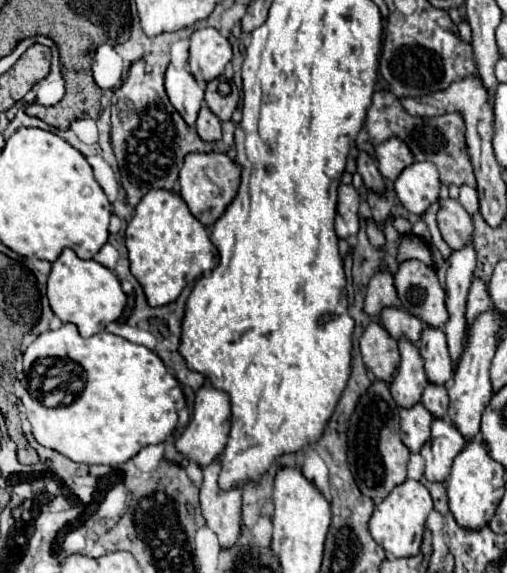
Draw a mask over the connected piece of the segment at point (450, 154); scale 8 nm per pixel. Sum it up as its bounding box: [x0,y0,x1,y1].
[365,90,475,188]

